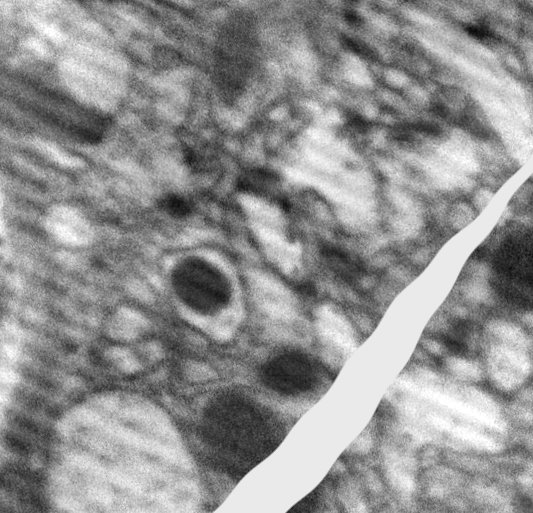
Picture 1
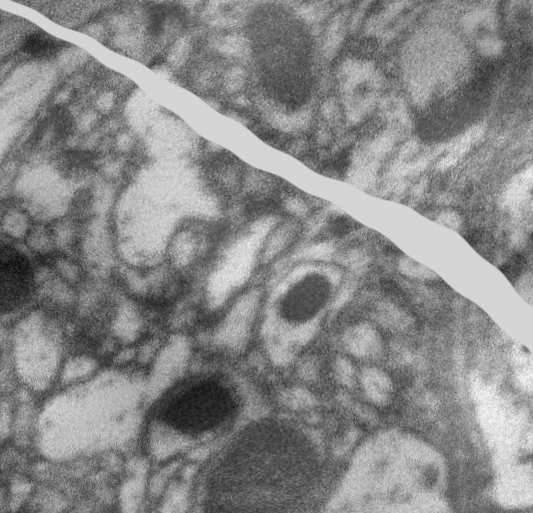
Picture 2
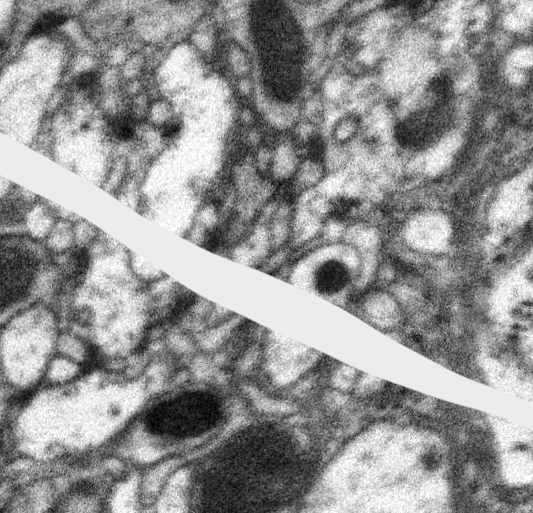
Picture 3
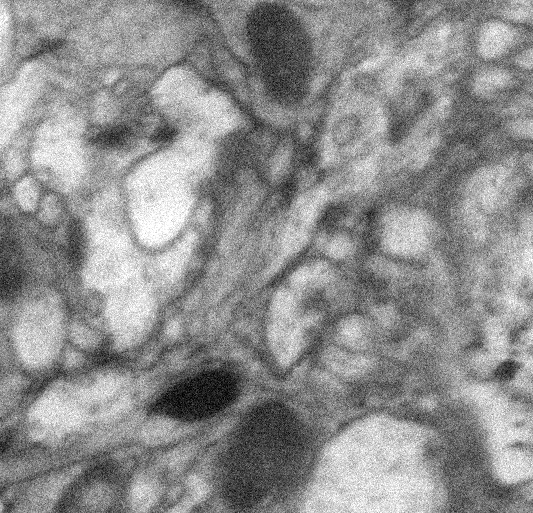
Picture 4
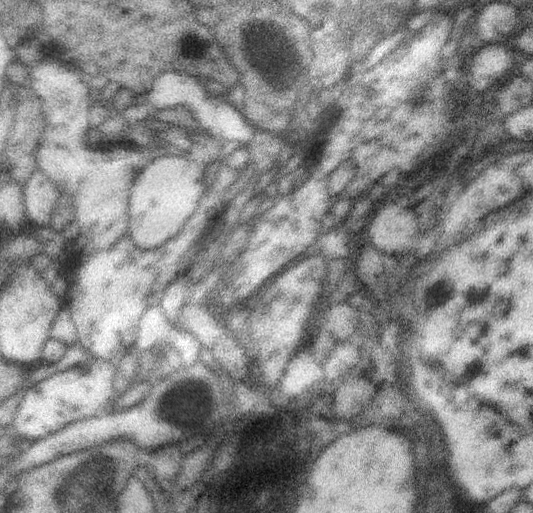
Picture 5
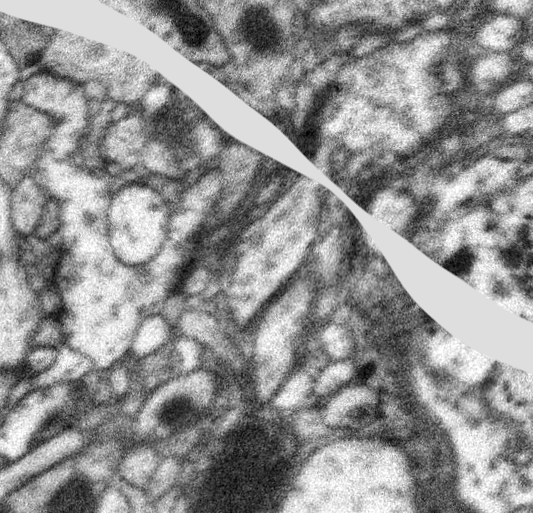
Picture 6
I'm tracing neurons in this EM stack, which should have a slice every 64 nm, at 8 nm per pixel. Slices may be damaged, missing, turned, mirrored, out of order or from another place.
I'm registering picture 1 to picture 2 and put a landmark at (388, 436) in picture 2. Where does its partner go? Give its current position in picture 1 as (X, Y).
(127, 398)

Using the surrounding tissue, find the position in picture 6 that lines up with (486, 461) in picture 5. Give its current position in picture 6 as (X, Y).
(504, 478)

